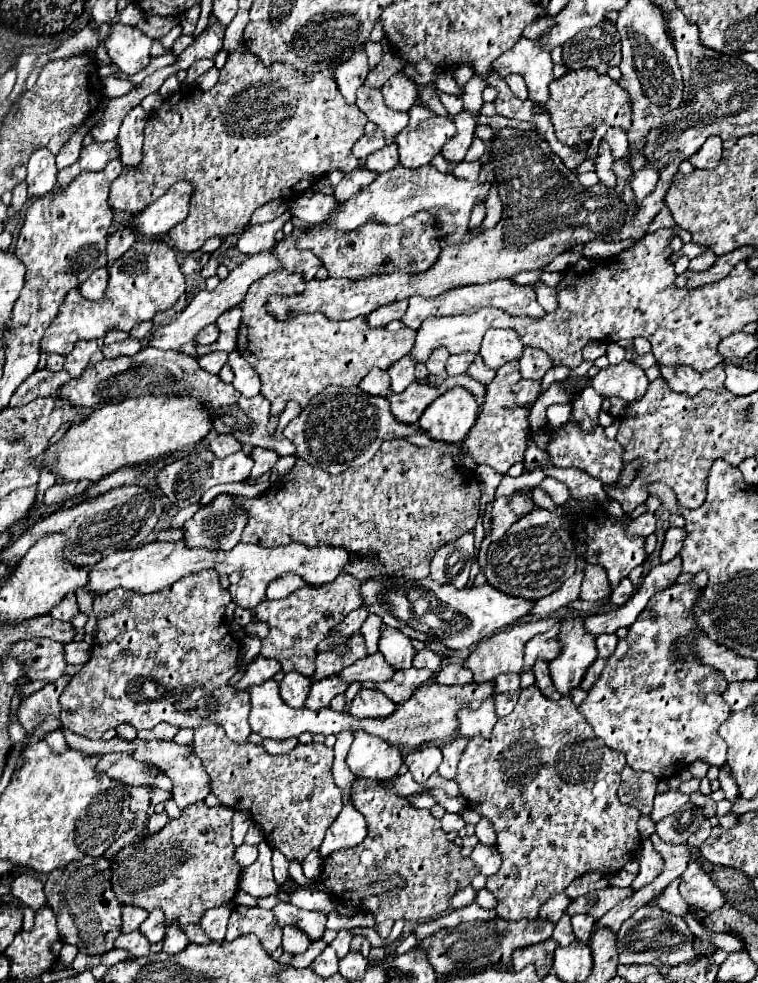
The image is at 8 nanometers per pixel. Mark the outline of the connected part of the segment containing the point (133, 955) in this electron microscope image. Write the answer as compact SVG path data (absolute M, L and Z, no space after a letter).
M139 931L127 933L127 935L121 933L115 941L115 947L129 951L129 959L139 959L149 955L149 943L147 939L143 939L143 935L139 935Z

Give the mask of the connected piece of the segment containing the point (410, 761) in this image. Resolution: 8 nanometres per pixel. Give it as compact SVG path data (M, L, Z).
M429 745L417 751L411 751L405 757L405 763L409 767L409 771L413 773L413 779L417 783L425 783L439 767L441 763L441 749L437 745Z

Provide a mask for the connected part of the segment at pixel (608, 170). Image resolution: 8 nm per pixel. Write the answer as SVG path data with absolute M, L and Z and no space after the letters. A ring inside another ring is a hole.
M599 143L599 157L595 157L597 163L597 175L601 179L601 183L605 183L607 187L615 187L615 173L613 173L613 157L611 157L611 149L607 143Z

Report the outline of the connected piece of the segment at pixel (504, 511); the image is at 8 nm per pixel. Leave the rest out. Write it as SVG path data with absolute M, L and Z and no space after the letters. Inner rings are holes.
M501 497L493 501L493 511L491 511L491 519L493 519L493 531L491 531L491 541L497 541L505 535L505 531L511 527L511 523L519 521L521 515L517 515L511 507L509 507L509 497Z

